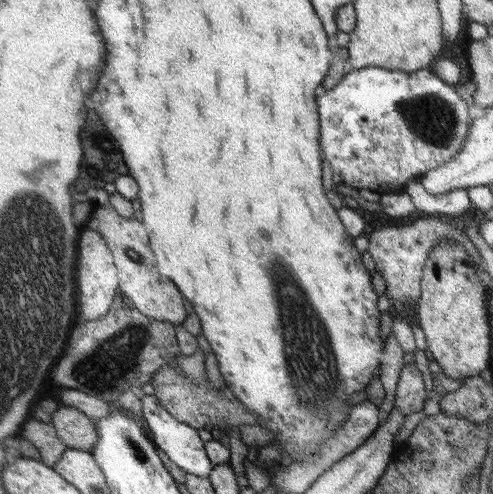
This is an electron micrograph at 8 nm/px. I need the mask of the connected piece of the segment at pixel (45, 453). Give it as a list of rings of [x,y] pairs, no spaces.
[[[30,419],[24,425],[21,437],[32,442],[42,456],[41,462],[52,468],[60,461],[67,449],[66,444],[58,438],[56,429],[52,424],[43,423],[36,419]]]

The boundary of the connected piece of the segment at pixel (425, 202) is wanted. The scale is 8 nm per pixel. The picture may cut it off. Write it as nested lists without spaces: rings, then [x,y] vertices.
[[[420,178],[410,179],[406,183],[405,193],[426,216],[446,215],[459,220],[472,204],[468,199],[467,189],[456,188],[452,192],[432,196],[424,190]]]

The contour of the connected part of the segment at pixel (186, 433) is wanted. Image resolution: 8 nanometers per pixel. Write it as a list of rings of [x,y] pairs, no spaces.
[[[144,395],[141,399],[141,404],[142,416],[144,416],[144,420],[146,420],[146,426],[148,426],[150,434],[152,434],[152,441],[169,456],[174,464],[187,474],[194,474],[194,476],[200,476],[200,478],[208,478],[208,475],[210,475],[210,472],[212,472],[214,468],[213,462],[209,460],[206,442],[200,439],[198,430],[192,428],[191,425],[176,420],[176,418],[164,408],[163,403],[160,402],[155,395]]]

